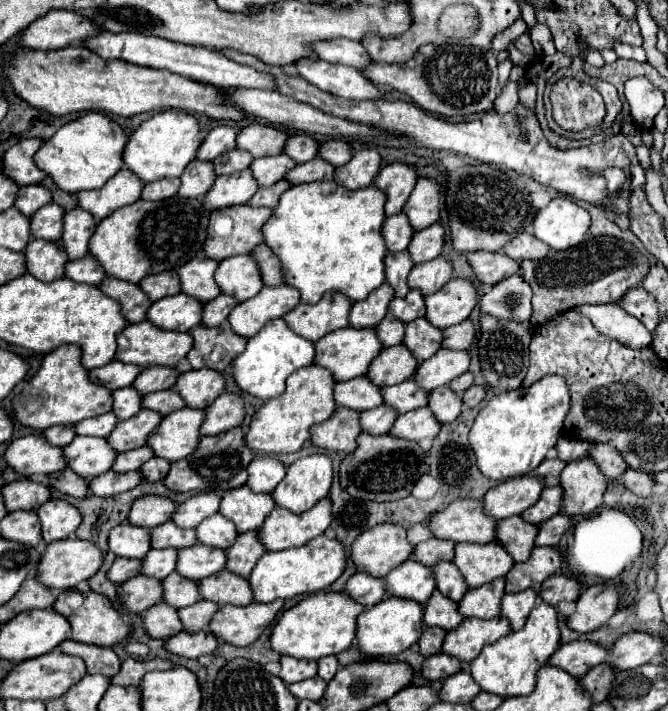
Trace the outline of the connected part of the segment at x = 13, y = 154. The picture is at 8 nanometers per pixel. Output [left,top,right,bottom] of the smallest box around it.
[2,138,46,186]

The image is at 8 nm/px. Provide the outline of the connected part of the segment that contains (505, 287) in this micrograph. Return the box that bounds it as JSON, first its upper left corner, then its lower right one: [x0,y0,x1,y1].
[480,274,532,322]

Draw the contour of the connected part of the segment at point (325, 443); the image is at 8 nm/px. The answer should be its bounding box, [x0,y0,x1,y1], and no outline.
[310,408,358,452]

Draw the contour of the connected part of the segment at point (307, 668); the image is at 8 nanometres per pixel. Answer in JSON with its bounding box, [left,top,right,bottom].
[280,656,318,684]

